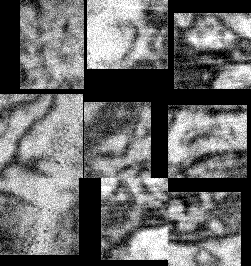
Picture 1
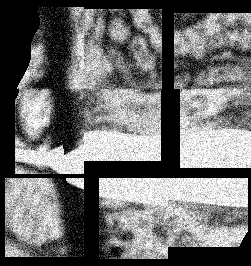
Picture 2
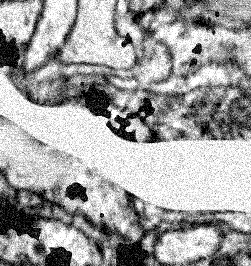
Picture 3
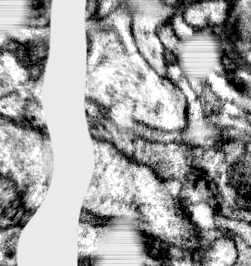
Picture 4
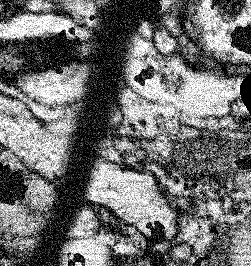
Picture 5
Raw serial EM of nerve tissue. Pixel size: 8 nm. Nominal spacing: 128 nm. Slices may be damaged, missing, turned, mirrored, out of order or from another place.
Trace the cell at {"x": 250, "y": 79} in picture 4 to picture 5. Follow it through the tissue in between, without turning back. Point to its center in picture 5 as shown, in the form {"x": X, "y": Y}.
{"x": 166, "y": 42}

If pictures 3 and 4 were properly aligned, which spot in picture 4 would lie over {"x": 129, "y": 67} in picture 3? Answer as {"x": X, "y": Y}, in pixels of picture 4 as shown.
{"x": 162, "y": 116}

